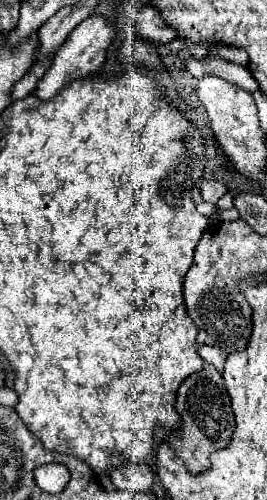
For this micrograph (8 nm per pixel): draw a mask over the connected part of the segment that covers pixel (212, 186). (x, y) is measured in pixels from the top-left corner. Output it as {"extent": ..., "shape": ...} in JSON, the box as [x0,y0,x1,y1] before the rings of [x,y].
{"extent":[201,180,227,204],"shape":[[[205,180],[201,184],[201,198],[209,204],[217,204],[217,200],[227,192],[227,186],[217,180]]]}

